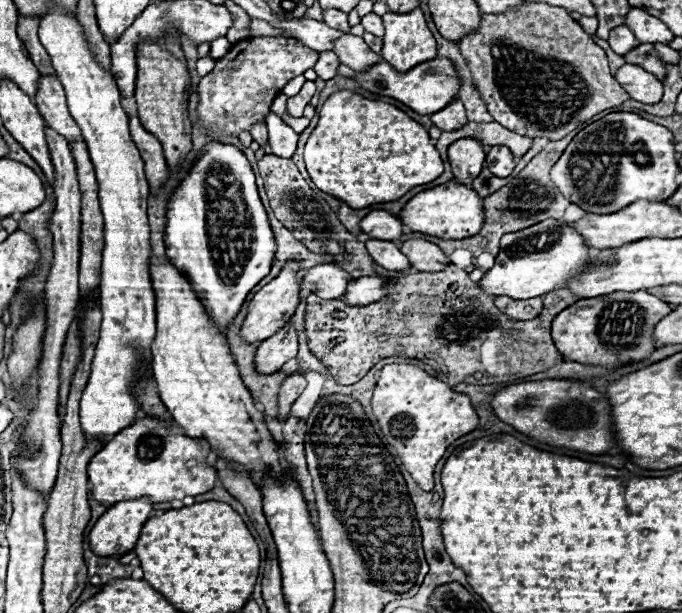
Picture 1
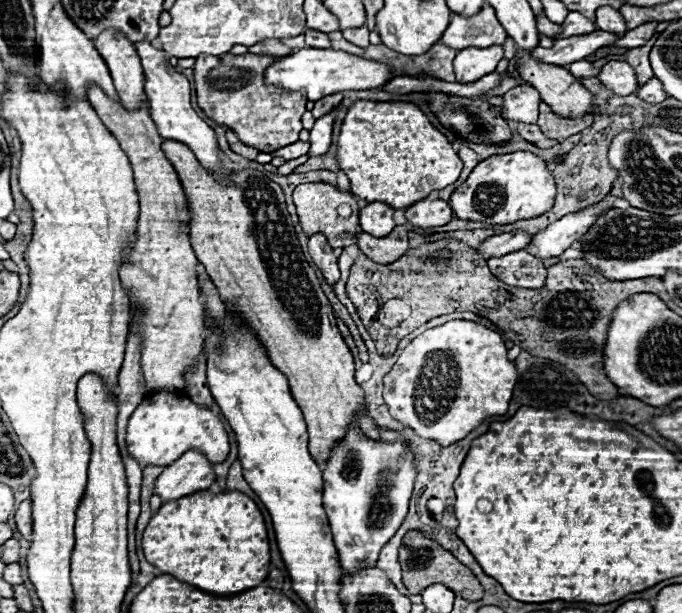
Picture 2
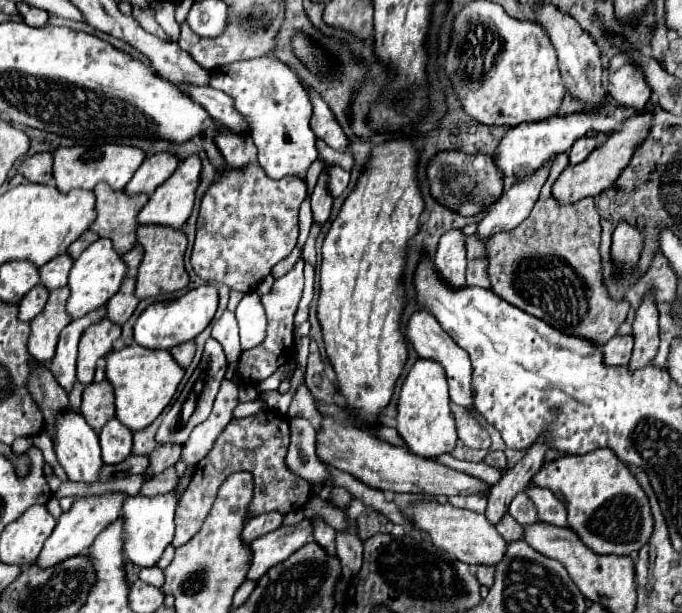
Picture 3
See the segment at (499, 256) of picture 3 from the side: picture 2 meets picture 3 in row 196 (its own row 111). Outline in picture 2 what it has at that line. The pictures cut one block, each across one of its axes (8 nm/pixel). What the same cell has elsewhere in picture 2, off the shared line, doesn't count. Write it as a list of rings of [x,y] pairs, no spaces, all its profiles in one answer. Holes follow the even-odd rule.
[[[540,102],[540,116],[538,116],[538,126],[544,132],[544,136],[554,138],[554,140],[564,140],[568,136],[574,136],[588,128],[592,124],[592,114],[586,114],[584,118],[562,118],[556,116],[548,104]]]

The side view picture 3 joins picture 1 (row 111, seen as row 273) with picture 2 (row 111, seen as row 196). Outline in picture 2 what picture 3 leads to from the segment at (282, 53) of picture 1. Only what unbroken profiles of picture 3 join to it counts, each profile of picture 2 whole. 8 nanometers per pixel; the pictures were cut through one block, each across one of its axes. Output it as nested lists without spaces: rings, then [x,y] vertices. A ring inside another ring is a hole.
[[[242,54],[242,56],[198,56],[194,66],[194,82],[198,94],[198,106],[204,110],[208,118],[216,124],[226,126],[236,132],[236,136],[246,144],[260,152],[274,152],[276,148],[284,148],[288,144],[298,142],[298,132],[302,130],[302,114],[306,112],[304,92],[288,92],[286,88],[276,88],[264,84],[264,72],[268,64],[272,64],[276,56],[266,54]]]

